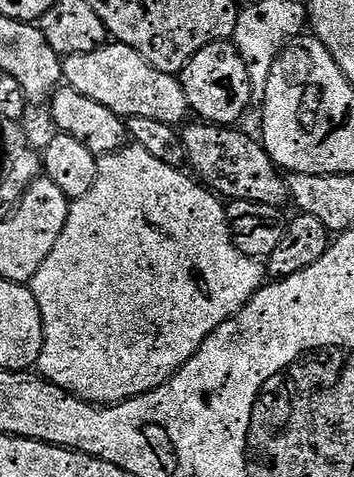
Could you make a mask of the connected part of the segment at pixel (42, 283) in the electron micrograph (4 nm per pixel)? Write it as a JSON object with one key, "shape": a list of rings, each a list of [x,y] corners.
{"shape":[[[123,146],[117,152],[109,152],[96,164],[98,176],[91,189],[83,197],[75,199],[70,206],[64,230],[52,246],[52,252],[34,275],[28,287],[36,298],[42,313],[42,351],[37,353],[36,368],[45,379],[69,395],[95,406],[120,404],[134,396],[142,396],[166,383],[178,369],[182,368],[200,350],[200,346],[226,320],[231,320],[251,298],[258,293],[267,279],[265,267],[254,268],[255,257],[246,256],[232,242],[230,227],[226,221],[226,204],[213,191],[186,192],[186,180],[179,169],[160,162],[137,146]]]}

